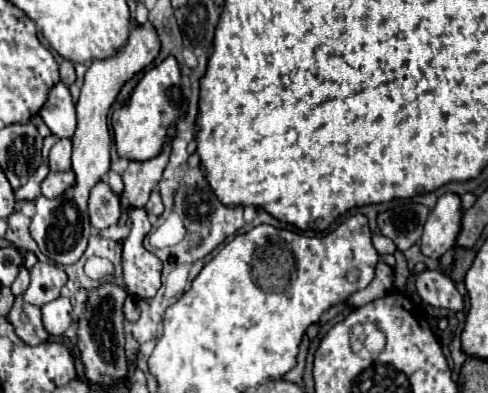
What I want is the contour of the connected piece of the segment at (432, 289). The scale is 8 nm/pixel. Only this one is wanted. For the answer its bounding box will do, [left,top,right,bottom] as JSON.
[417,270,465,312]

